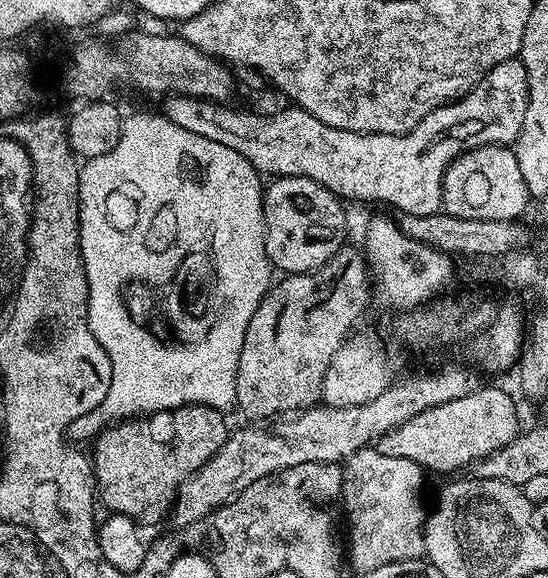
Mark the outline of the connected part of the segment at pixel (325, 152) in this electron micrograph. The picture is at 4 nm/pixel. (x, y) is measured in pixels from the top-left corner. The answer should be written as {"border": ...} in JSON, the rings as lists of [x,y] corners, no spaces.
{"border":[[[520,58],[503,61],[487,72],[462,99],[445,103],[439,109],[427,113],[427,117],[423,117],[419,125],[402,135],[360,135],[358,131],[335,129],[323,125],[319,117],[311,117],[311,113],[296,105],[289,105],[286,111],[277,111],[269,116],[255,115],[251,111],[236,111],[233,105],[213,103],[209,99],[196,99],[186,95],[170,95],[164,103],[165,118],[179,125],[179,129],[187,129],[187,133],[195,133],[199,137],[207,137],[207,141],[219,141],[219,145],[235,149],[262,176],[307,177],[323,185],[342,201],[362,199],[365,203],[386,203],[401,215],[436,215],[443,207],[441,182],[445,171],[461,152],[492,143],[516,144],[529,104],[529,82],[527,69],[521,64]]]}

